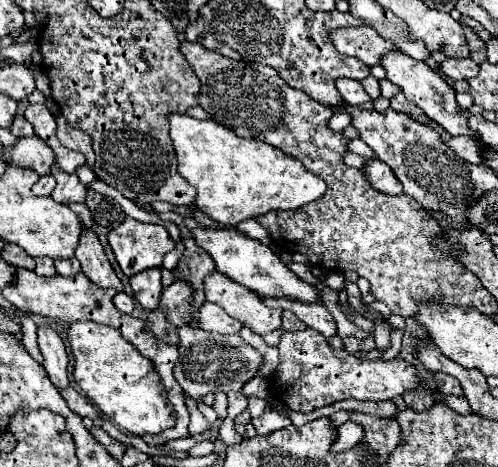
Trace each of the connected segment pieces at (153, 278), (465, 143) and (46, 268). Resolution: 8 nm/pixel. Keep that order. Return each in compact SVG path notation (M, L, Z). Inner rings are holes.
M158 268L138 272L136 276L130 278L130 286L132 286L136 302L144 310L154 310L158 306L160 294L162 294L162 282L160 282L160 270Z
M456 136L456 138L450 138L448 142L446 142L452 150L454 150L454 154L458 154L462 160L466 160L466 162L470 162L470 164L482 164L482 156L480 156L480 148L476 148L478 144L470 138L466 138L466 136Z
M38 258L36 260L36 274L40 276L56 276L56 268L54 268L54 260L52 258Z

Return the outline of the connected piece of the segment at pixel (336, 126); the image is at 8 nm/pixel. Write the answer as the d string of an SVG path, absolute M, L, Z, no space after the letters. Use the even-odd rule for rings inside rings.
M336 112L328 122L328 127L335 132L342 131L345 127L350 125L351 117L346 112Z

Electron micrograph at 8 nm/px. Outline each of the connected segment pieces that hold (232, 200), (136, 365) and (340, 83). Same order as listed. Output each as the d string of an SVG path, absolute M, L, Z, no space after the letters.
M172 114L170 138L174 142L174 150L178 156L180 176L184 176L198 190L196 206L212 220L226 226L236 226L244 220L262 216L272 210L296 210L308 202L318 200L328 190L326 182L314 172L308 172L308 168L304 168L302 164L298 164L294 156L290 158L280 148L274 148L256 138L240 138L230 128L224 128L214 120L196 120L186 114Z
M74 322L68 330L68 340L74 352L74 380L94 406L108 416L116 426L136 434L160 434L176 424L172 406L164 392L164 384L154 364L142 356L122 334L112 326L96 322Z
M340 78L336 80L336 88L340 92L340 96L344 98L346 104L352 104L352 106L360 106L364 102L370 102L372 98L364 92L362 84L356 82L356 80L348 80L348 78Z

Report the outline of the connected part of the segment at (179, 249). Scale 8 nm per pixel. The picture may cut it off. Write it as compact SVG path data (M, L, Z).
M176 244L176 248L164 256L164 268L166 270L174 270L176 264L178 264L178 260L180 260L180 256L182 256L182 252L184 252L184 246Z

